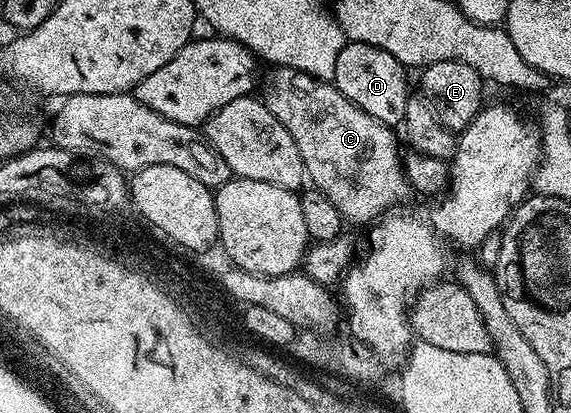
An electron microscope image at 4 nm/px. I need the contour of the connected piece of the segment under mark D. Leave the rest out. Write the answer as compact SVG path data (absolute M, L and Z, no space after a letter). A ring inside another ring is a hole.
M345 42L342 53L338 53L338 65L334 65L334 77L331 82L336 84L354 105L358 105L370 117L378 117L386 126L396 129L403 124L406 117L406 105L410 98L408 92L408 75L403 63L399 63L390 53L365 43Z

